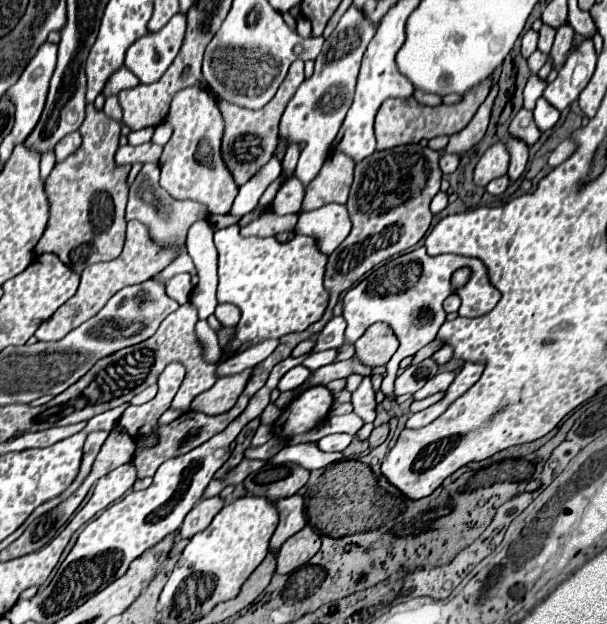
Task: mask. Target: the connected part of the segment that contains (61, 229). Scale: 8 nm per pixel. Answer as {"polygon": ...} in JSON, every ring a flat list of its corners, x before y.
{"polygon":[[88,104,86,120,80,126,80,134,82,134,82,146,66,160,58,162,50,172,50,176,46,178,46,194,50,200,50,220,44,236,36,246,36,254,52,252,74,272,82,272,86,266,96,262,114,260,122,252,124,232,126,232,124,208,128,200,126,178,130,172,130,166,118,166,114,162,114,152,118,150,118,140,120,140,120,122,108,118,102,110,96,110,94,104]]}

